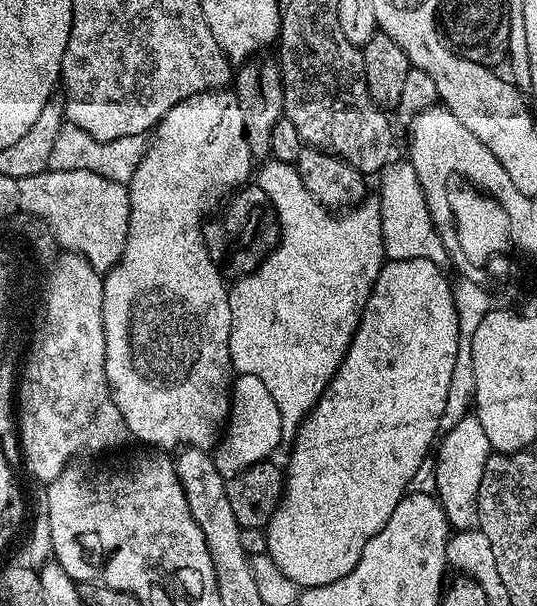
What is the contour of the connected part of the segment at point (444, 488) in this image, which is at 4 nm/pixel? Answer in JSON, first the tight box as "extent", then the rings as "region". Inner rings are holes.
{"extent":[433,414,491,529],"region":[[[468,414],[457,426],[444,432],[436,445],[435,456],[436,452],[437,465],[433,468],[433,480],[437,483],[435,495],[441,501],[442,510],[454,529],[476,529],[477,491],[491,455],[486,431],[480,426],[476,415]]]}

